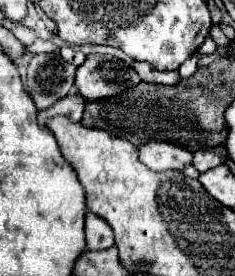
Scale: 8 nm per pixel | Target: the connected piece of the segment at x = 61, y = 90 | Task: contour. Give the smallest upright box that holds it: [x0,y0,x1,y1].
[27,53,75,111]

